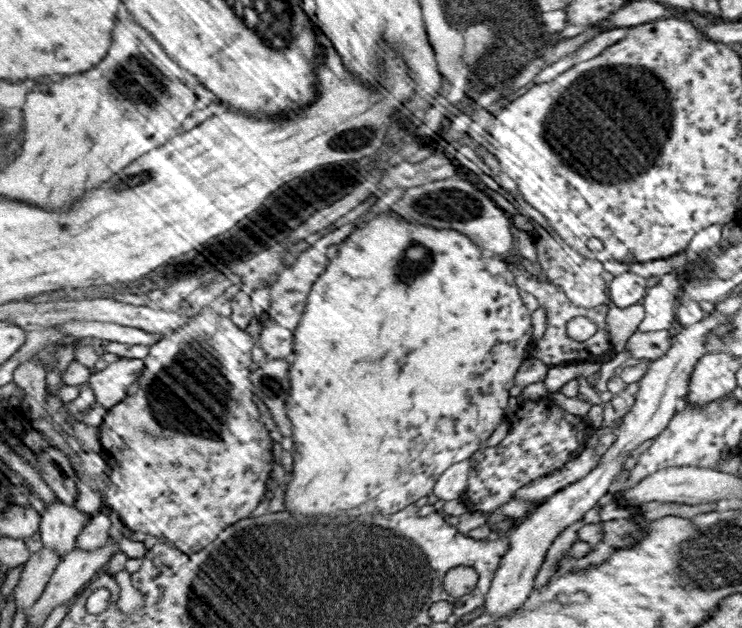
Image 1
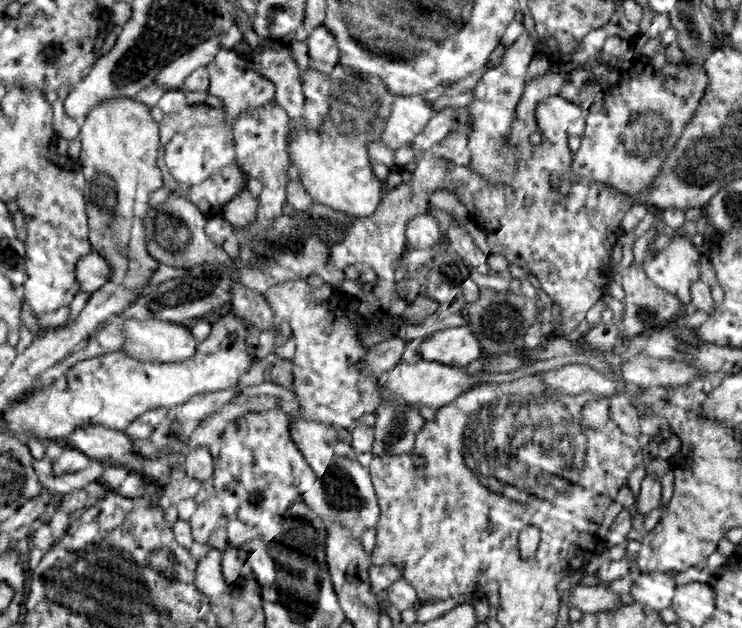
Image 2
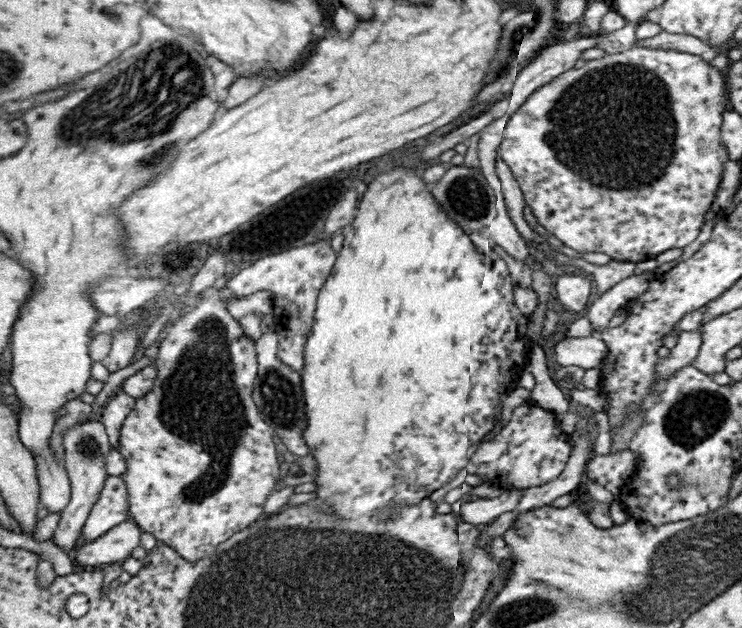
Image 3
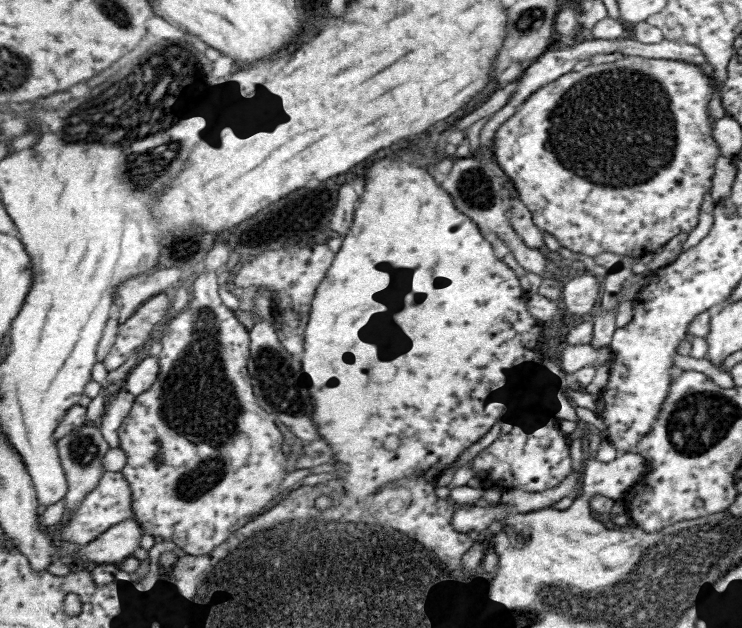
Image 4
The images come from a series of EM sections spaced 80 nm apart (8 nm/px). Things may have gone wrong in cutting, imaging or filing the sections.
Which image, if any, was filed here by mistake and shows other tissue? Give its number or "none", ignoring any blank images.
2

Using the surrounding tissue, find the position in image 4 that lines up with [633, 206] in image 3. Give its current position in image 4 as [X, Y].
[634, 201]

